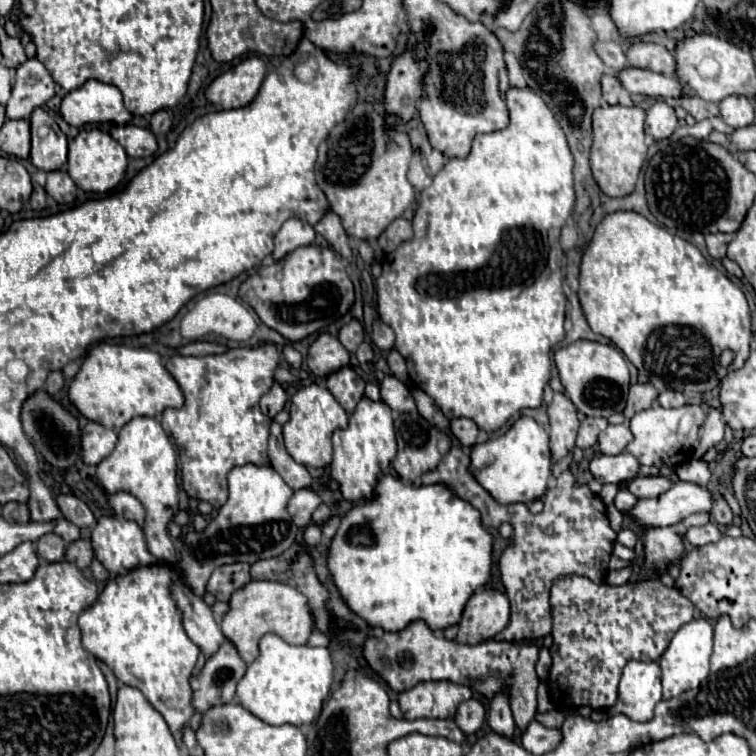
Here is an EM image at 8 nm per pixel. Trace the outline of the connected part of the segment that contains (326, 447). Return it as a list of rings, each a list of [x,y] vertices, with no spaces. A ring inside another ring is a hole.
[[[314,382],[302,387],[292,397],[290,421],[284,425],[284,443],[292,459],[304,467],[326,469],[332,463],[332,433],[336,429],[346,429],[348,415],[326,389],[325,382]]]

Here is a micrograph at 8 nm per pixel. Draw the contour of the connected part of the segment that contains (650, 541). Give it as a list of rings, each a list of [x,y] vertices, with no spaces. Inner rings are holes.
[[[694,513],[670,527],[646,527],[644,531],[640,531],[640,541],[646,549],[644,561],[666,561],[666,565],[670,565],[672,561],[680,559],[684,555],[686,531],[708,521],[710,521],[708,513]]]

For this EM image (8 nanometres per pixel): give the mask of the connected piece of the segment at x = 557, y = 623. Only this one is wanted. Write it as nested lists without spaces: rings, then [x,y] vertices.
[[[562,575],[558,577],[558,581],[552,585],[550,589],[550,607],[552,607],[552,637],[554,637],[554,643],[550,647],[550,655],[552,655],[552,667],[550,667],[550,677],[548,677],[548,691],[550,691],[550,697],[554,701],[554,707],[556,709],[566,709],[566,705],[574,705],[574,707],[582,707],[582,705],[588,705],[592,709],[610,709],[616,699],[618,699],[618,681],[622,677],[622,669],[624,665],[630,661],[630,659],[640,659],[640,661],[658,661],[662,657],[662,653],[668,649],[674,633],[692,621],[692,615],[694,615],[694,605],[676,589],[676,587],[666,587],[664,583],[660,583],[658,579],[650,579],[650,581],[636,581],[636,583],[626,583],[626,585],[608,585],[608,583],[602,583],[602,585],[596,585],[592,583],[588,577],[580,577],[580,575]]]

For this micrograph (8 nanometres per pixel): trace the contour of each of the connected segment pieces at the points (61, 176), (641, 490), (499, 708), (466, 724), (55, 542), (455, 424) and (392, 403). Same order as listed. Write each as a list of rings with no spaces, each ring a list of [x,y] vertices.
[[[60,169],[54,173],[48,173],[48,183],[46,183],[46,193],[56,201],[56,203],[74,203],[76,199],[76,185],[70,179],[70,175]]]
[[[636,477],[630,481],[628,491],[638,499],[654,499],[670,489],[670,481],[666,477]]]
[[[498,693],[498,697],[494,697],[494,701],[490,701],[490,713],[488,713],[488,725],[494,733],[502,735],[502,737],[512,737],[514,735],[514,719],[510,713],[510,703],[506,693]]]
[[[478,699],[464,701],[464,703],[456,709],[454,721],[456,721],[456,725],[460,727],[460,731],[462,731],[464,735],[470,735],[470,733],[478,731],[480,725],[482,725],[482,721],[484,721],[484,705],[482,705]]]
[[[48,533],[46,537],[42,537],[42,541],[36,543],[38,549],[38,557],[50,563],[62,561],[64,553],[66,553],[66,543],[62,541],[62,537],[58,537],[56,533]]]
[[[452,419],[450,421],[450,431],[452,435],[464,445],[464,447],[472,447],[476,443],[476,435],[478,435],[478,427],[474,425],[474,421],[470,419]]]
[[[386,375],[380,381],[380,395],[382,395],[382,401],[394,411],[414,409],[414,399],[412,399],[408,387],[394,375]]]

